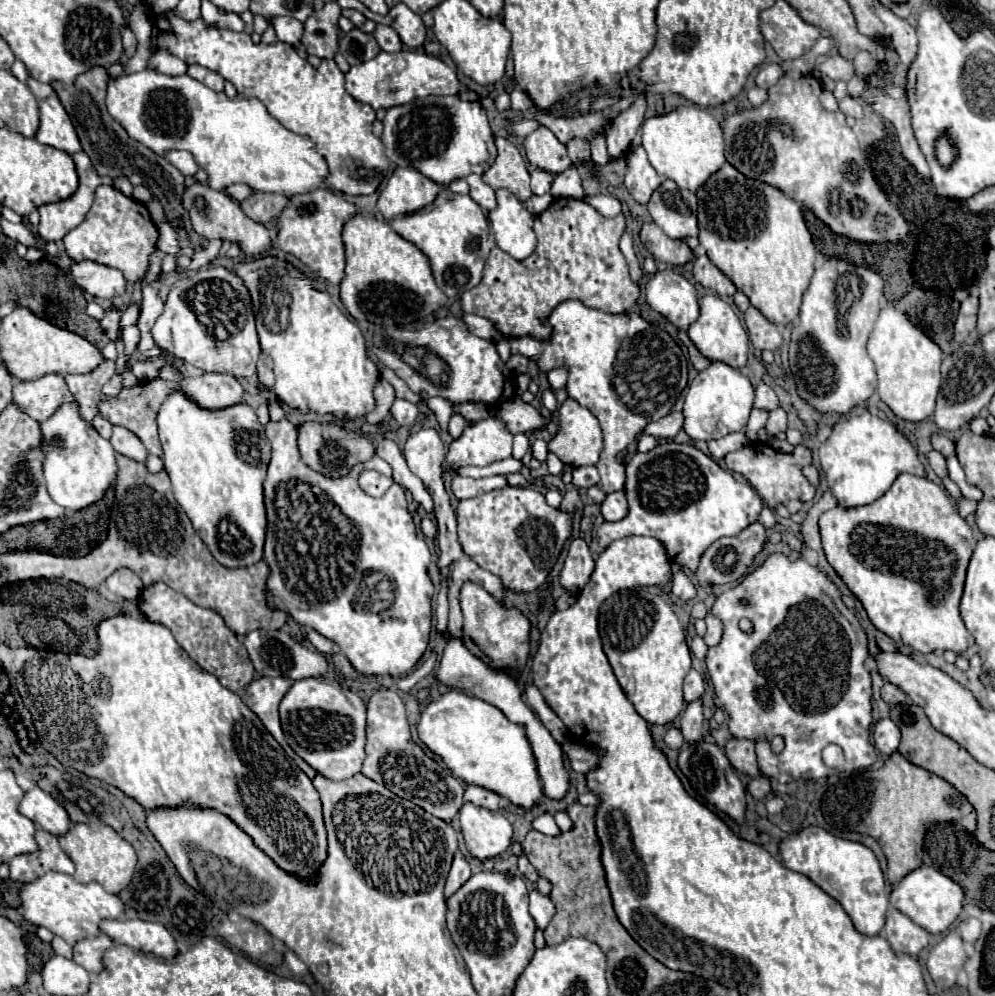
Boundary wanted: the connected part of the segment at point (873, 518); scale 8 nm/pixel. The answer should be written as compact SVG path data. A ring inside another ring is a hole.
M900 474L890 490L876 502L856 508L836 506L820 516L822 546L828 562L842 576L848 588L864 604L872 624L896 642L912 646L918 652L968 648L968 630L960 616L958 604L964 588L966 566L974 550L972 528L960 518L956 504L942 486L914 474Z

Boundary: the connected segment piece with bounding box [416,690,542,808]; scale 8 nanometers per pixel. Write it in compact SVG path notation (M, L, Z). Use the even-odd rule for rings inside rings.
M448 690L422 710L416 728L420 740L466 784L484 786L522 808L532 808L540 800L542 786L524 728L512 724L496 706L460 690Z

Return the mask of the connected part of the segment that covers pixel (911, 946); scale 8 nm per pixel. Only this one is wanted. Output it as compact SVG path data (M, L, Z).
M890 910L886 916L886 924L882 934L890 942L894 952L916 956L930 944L930 934L914 924L906 914L900 910Z

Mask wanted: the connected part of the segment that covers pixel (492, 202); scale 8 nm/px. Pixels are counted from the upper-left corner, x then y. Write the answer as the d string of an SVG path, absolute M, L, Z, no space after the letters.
M468 174L464 178L470 186L470 198L474 202L478 202L484 210L492 210L496 208L496 196L494 196L494 190L478 176L478 174Z

